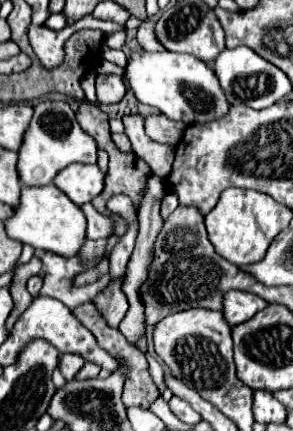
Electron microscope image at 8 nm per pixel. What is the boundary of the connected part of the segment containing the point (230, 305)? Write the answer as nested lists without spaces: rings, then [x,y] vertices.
[[[228,291],[224,295],[224,319],[228,321],[230,327],[240,325],[244,321],[248,321],[250,317],[254,317],[260,309],[264,309],[268,303],[252,293],[244,293],[244,291]]]

